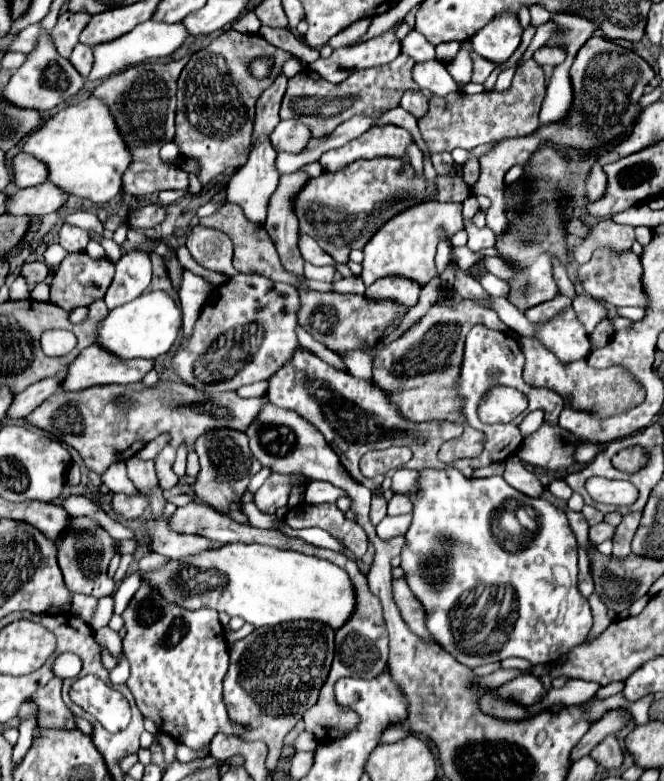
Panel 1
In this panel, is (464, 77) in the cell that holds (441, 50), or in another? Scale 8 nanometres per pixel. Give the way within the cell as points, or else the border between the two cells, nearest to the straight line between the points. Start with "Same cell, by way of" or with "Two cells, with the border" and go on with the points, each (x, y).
Two cells, with the border (447, 64), (450, 61), (452, 61), (452, 59), (458, 54), (458, 51), (460, 50), (462, 43)

